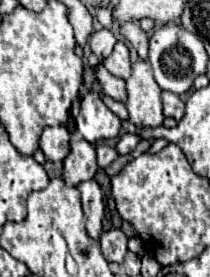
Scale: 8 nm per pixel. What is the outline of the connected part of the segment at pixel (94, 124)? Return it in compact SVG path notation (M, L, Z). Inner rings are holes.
M90 91L82 99L82 109L76 119L78 133L90 141L96 143L100 139L112 139L120 133L120 119L114 115L98 97L96 91Z

